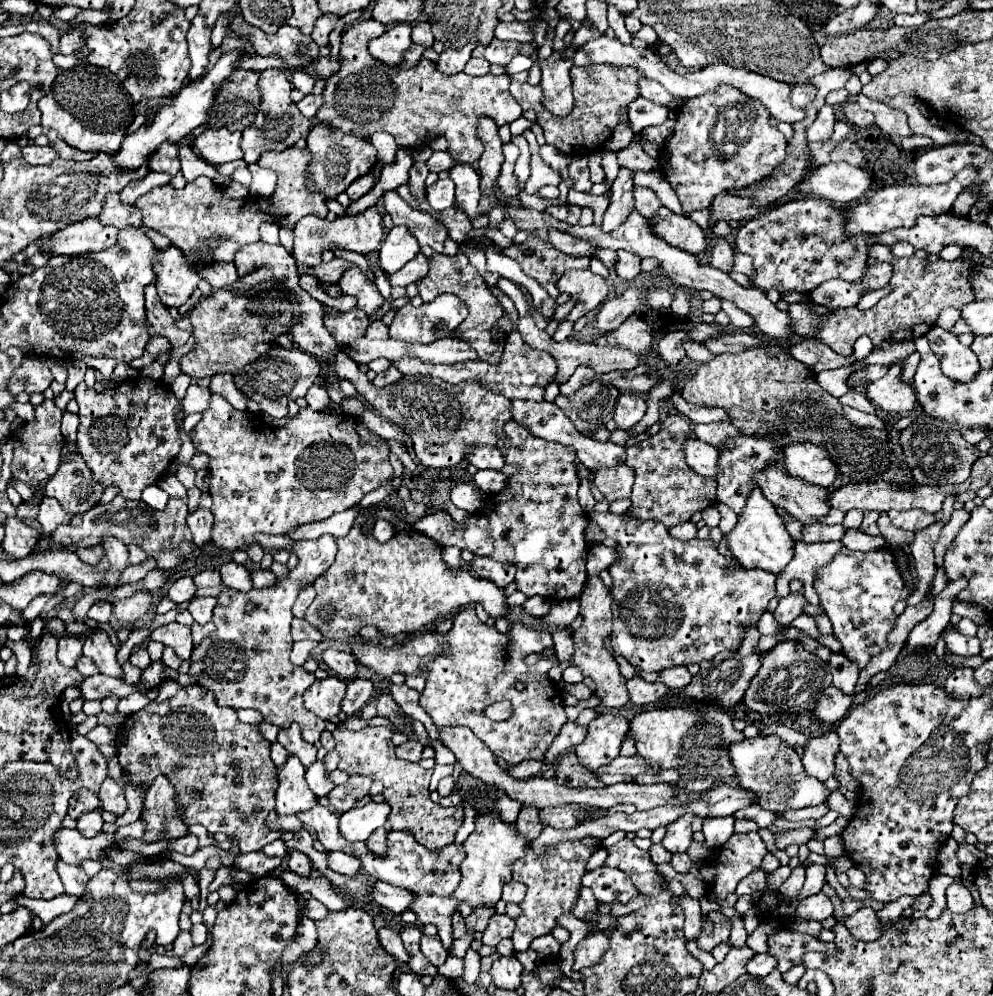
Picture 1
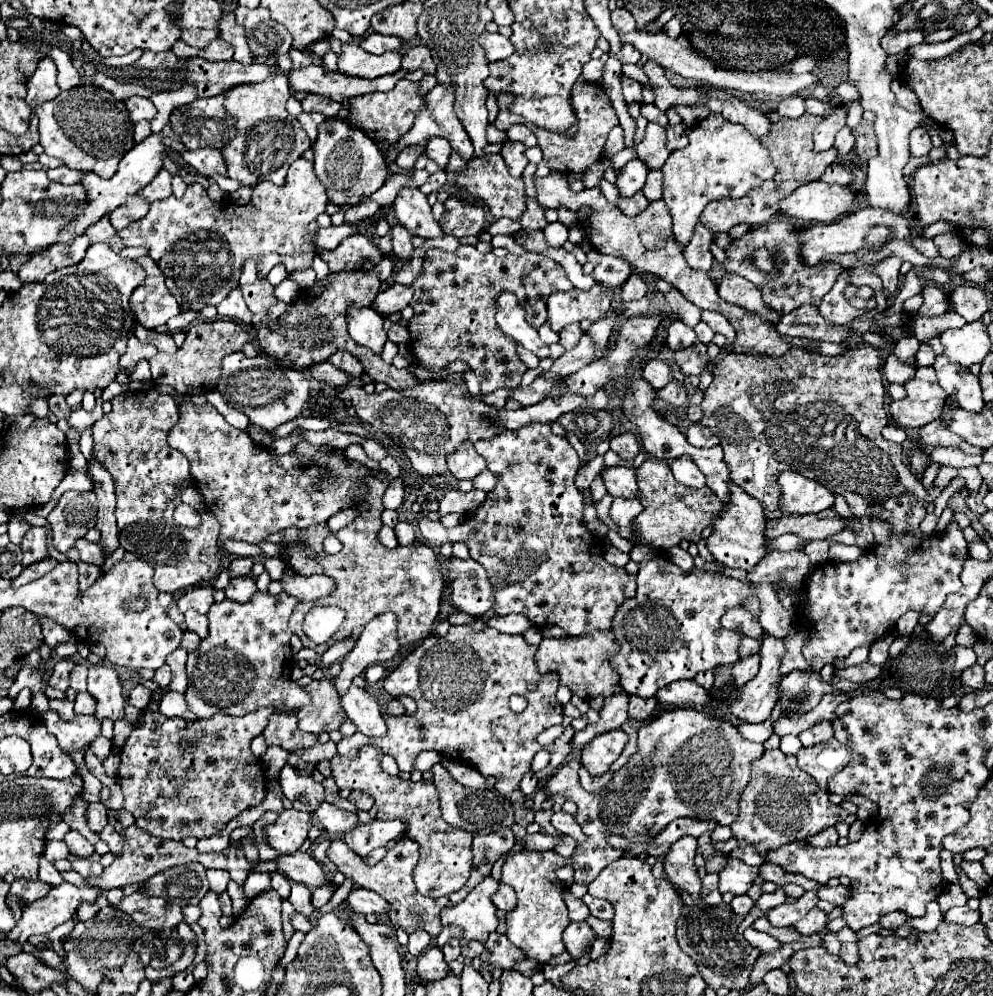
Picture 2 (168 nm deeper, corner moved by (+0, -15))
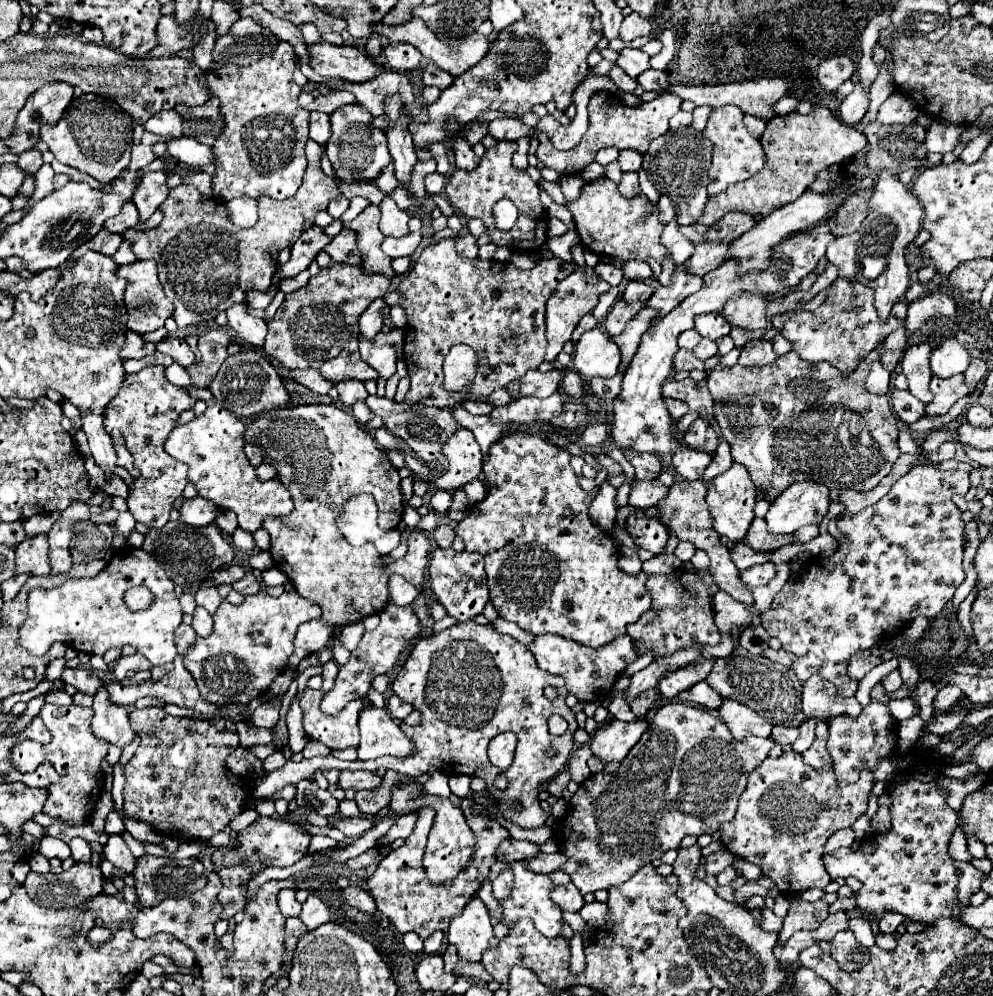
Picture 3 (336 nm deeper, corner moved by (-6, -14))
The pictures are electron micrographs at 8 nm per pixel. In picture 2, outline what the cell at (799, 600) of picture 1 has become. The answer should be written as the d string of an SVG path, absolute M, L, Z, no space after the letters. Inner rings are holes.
M773 635L763 639L761 645L761 669L757 673L755 679L751 679L749 683L745 683L741 689L737 689L735 701L729 705L729 711L743 723L765 723L771 717L771 711L777 703L777 685L781 681L781 673L779 673L779 661L781 655L785 653L783 647L783 639L775 639Z

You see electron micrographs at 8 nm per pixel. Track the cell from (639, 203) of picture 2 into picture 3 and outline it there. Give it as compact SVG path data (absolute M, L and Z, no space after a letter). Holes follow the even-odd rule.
M627 172L627 174L623 174L623 178L621 178L621 182L619 182L619 192L621 192L625 198L637 198L637 196L641 196L637 172Z

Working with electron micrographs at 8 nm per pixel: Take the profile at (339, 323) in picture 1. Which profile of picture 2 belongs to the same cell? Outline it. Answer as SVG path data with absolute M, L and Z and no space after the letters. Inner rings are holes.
M337 351L335 355L331 355L329 363L333 363L339 371L349 373L351 377L361 377L363 375L361 363L357 359L353 359L353 355L345 355L345 351Z

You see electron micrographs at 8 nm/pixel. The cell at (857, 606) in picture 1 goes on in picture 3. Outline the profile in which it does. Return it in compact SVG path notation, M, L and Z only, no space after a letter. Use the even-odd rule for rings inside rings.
M915 466L899 478L879 502L837 522L837 528L849 538L849 544L841 544L829 558L811 558L801 578L797 582L787 582L775 596L773 606L761 616L765 630L781 642L783 650L797 654L797 662L791 670L801 682L819 674L835 684L841 696L855 696L859 682L847 674L847 662L855 652L889 640L915 616L933 618L945 608L965 580L965 522L951 498L953 494L965 494L969 486L969 474L963 470L941 472L935 466Z

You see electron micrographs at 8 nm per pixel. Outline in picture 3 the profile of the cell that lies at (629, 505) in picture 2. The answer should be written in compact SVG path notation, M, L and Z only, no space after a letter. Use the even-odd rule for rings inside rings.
M637 510L627 518L627 532L639 548L653 554L661 554L669 538L667 528L657 518L649 518L645 510Z

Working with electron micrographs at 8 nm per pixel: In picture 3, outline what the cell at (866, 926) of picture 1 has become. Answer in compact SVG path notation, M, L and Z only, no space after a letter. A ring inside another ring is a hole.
M851 930L839 932L831 940L831 944L833 944L831 956L837 960L837 964L841 966L841 970L847 970L847 972L859 970L869 960L869 950L855 940L855 936L853 936Z

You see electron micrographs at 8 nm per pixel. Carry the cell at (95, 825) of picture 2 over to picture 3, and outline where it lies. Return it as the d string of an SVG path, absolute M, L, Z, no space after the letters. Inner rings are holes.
M115 810L109 812L109 816L105 820L105 832L107 834L121 834L123 830L125 830L125 826L123 826L123 820L119 818L119 814Z

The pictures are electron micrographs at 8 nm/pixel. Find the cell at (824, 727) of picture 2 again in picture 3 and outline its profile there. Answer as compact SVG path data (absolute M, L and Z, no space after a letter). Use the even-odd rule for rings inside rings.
M809 718L809 720L805 720L801 726L799 726L799 738L795 740L795 744L793 744L793 750L795 752L805 752L809 746L811 746L811 742L815 740L815 722L817 722L817 718Z

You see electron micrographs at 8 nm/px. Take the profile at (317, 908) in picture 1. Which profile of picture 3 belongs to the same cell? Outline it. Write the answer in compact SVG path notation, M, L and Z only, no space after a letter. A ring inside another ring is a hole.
M295 916L295 918L287 918L287 924L285 924L285 946L287 946L287 952L283 956L283 964L291 964L291 958L293 958L293 950L297 946L297 942L301 940L301 936L305 936L309 930L307 926L303 926L301 918Z

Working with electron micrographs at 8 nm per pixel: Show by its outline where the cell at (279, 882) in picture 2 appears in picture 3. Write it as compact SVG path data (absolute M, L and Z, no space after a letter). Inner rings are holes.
M281 890L279 892L279 908L285 916L299 916L301 904L295 898L295 890Z

